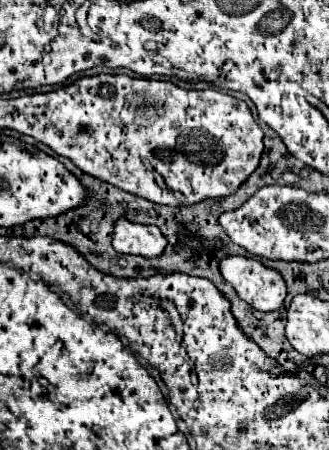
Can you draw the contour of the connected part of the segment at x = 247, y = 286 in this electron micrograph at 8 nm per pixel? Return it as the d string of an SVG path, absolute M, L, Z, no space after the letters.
M227 257L219 261L221 275L227 279L227 283L233 285L237 295L249 303L257 311L277 311L283 307L283 301L287 297L287 283L283 275L275 269L265 267L261 261L251 259L251 257Z

